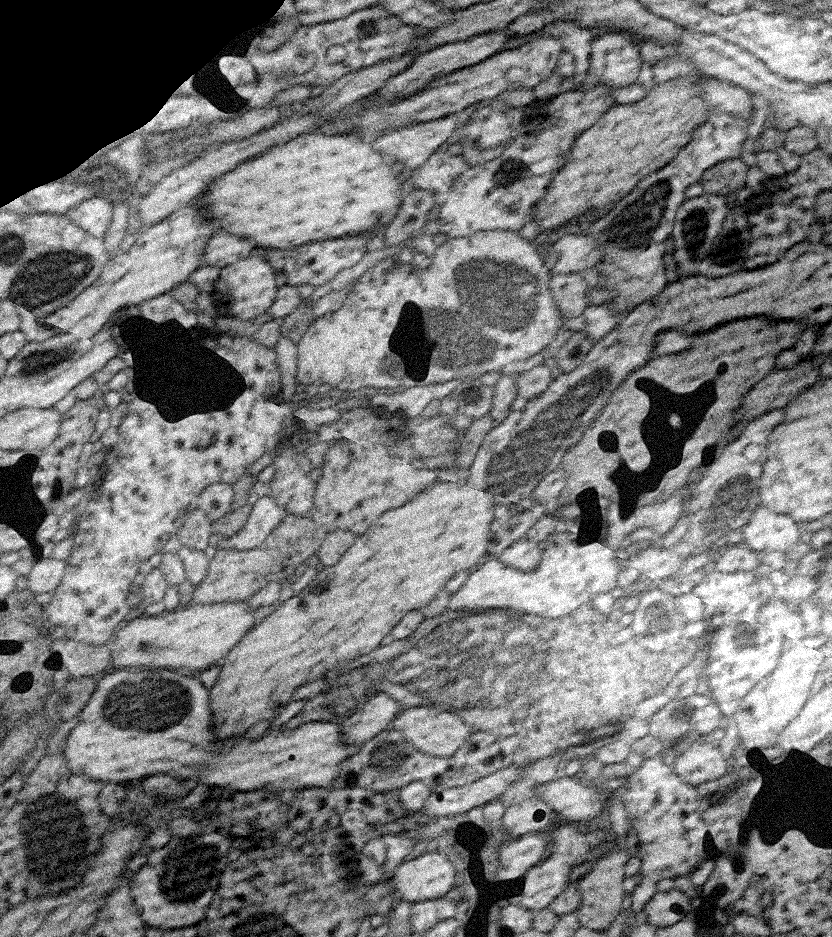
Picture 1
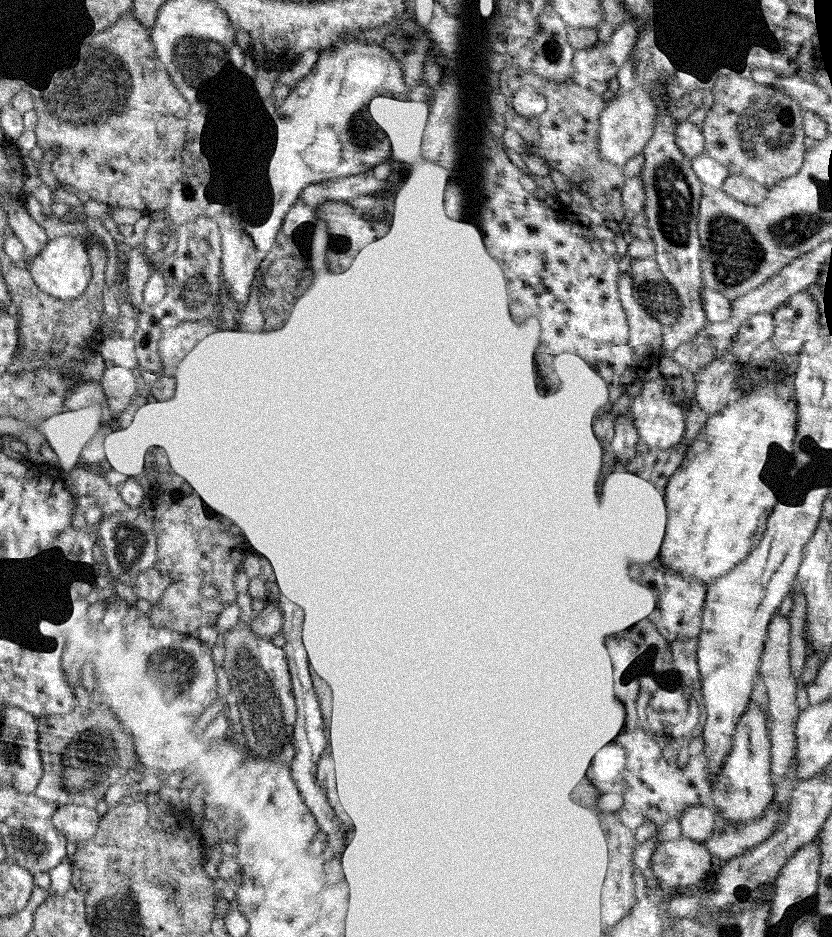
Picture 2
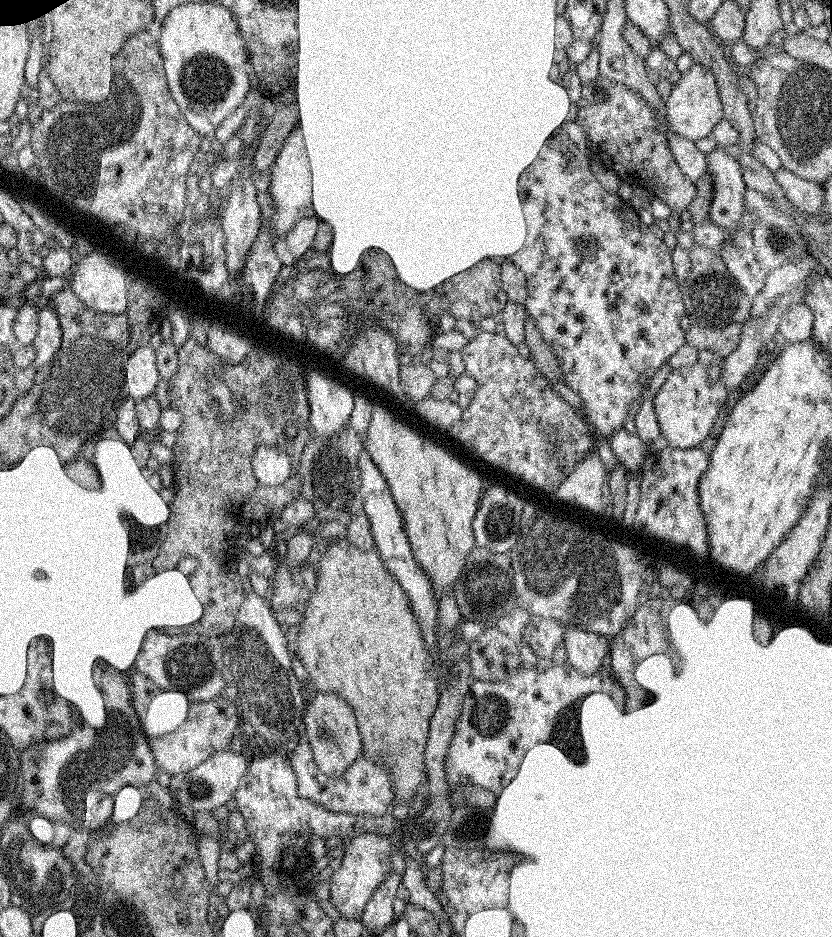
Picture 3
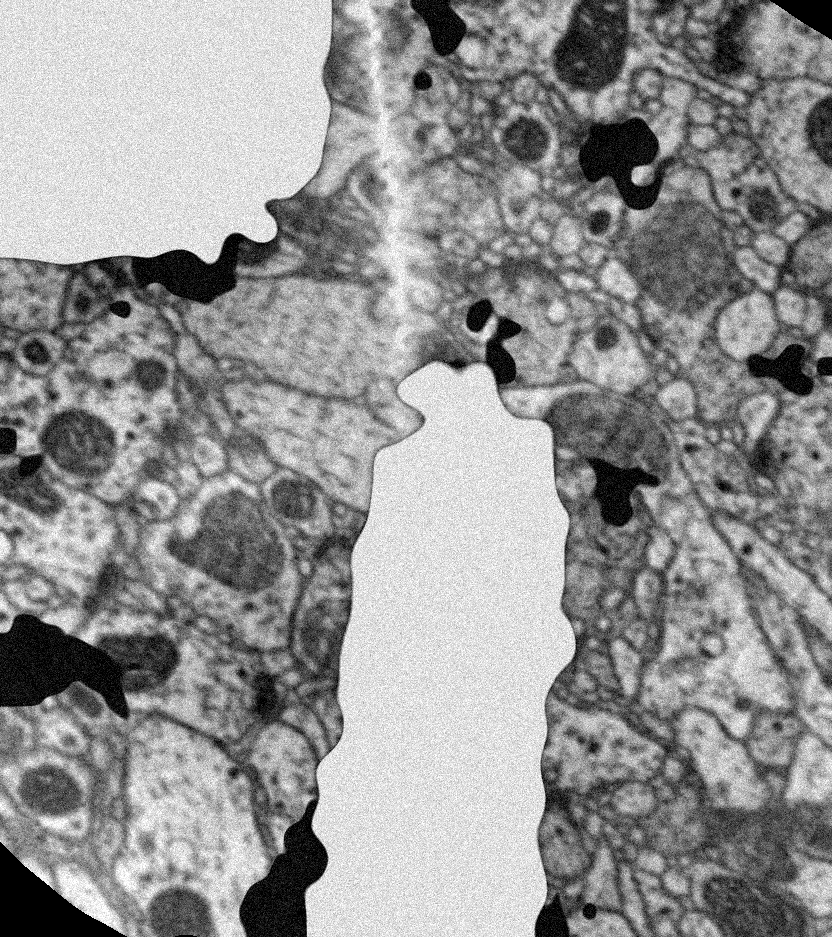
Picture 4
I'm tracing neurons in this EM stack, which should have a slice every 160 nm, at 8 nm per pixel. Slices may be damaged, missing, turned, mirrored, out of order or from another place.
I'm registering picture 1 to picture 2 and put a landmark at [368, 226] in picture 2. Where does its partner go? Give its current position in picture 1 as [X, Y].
[250, 653]

